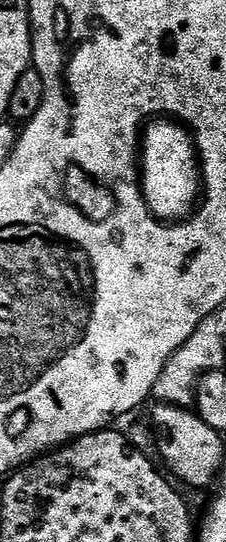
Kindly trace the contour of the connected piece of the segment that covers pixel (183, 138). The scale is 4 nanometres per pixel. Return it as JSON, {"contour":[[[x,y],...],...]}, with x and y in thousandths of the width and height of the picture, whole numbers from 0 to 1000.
{"contour":[[[664,223],[619,260],[619,323],[633,363],[690,406],[779,411],[823,404],[867,382],[894,349],[894,315],[841,242],[779,223]]]}

